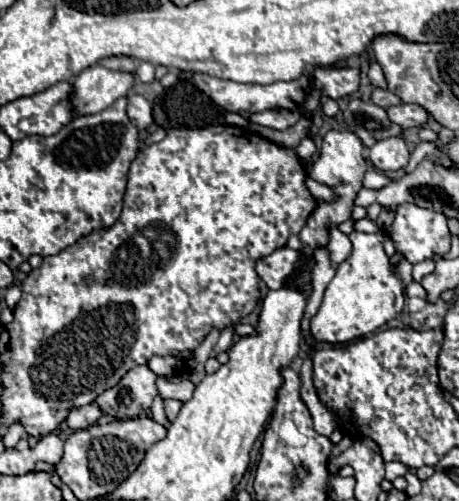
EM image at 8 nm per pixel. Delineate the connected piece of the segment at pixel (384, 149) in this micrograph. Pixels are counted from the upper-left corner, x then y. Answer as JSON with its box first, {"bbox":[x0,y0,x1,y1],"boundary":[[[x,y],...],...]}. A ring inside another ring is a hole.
{"bbox":[369,138,409,172],"boundary":[[[387,138],[387,140],[379,140],[375,146],[369,148],[369,160],[377,170],[395,172],[407,166],[409,150],[403,138]]]}

